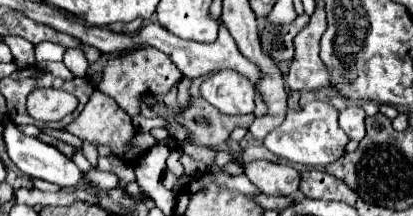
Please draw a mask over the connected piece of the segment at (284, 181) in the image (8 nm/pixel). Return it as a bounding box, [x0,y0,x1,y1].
[243,160,299,196]

